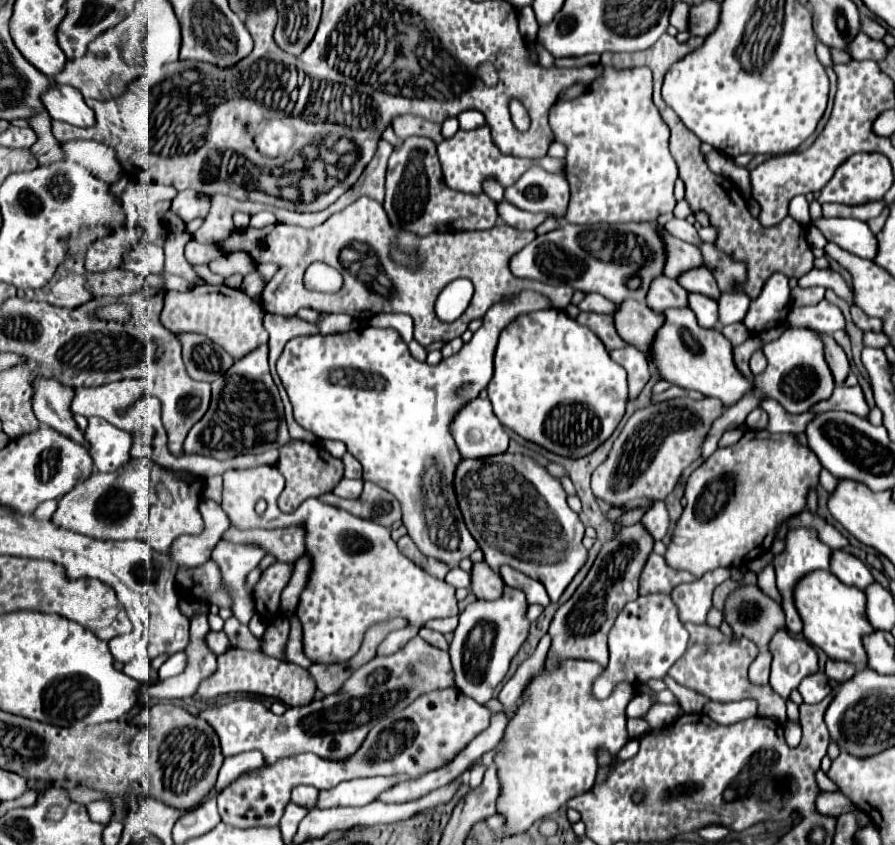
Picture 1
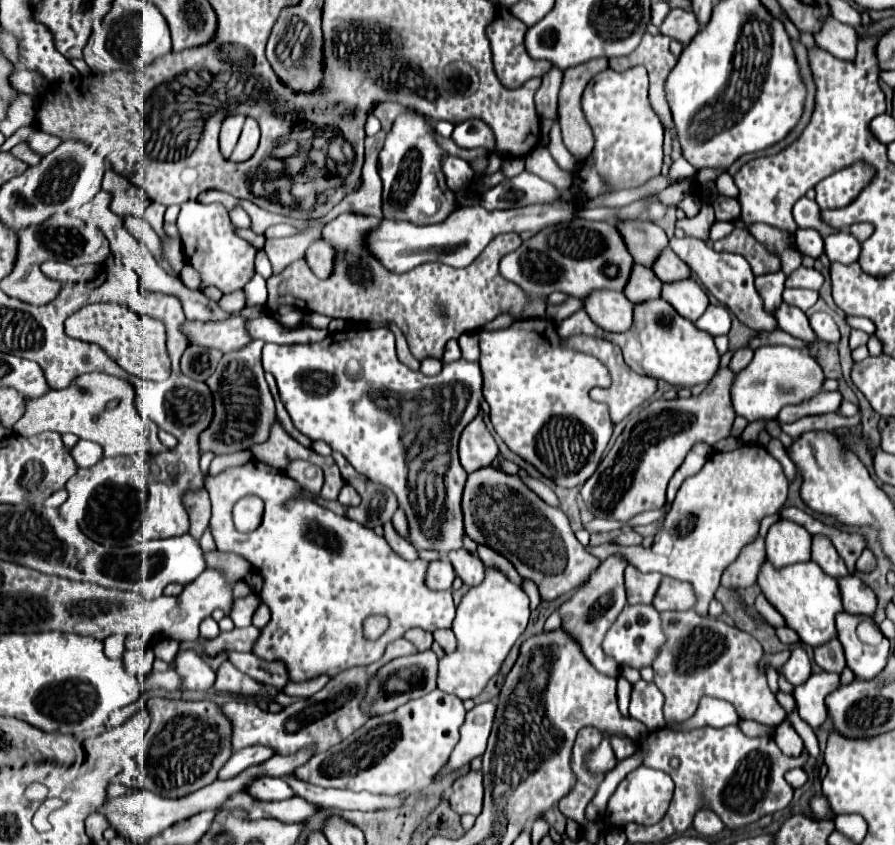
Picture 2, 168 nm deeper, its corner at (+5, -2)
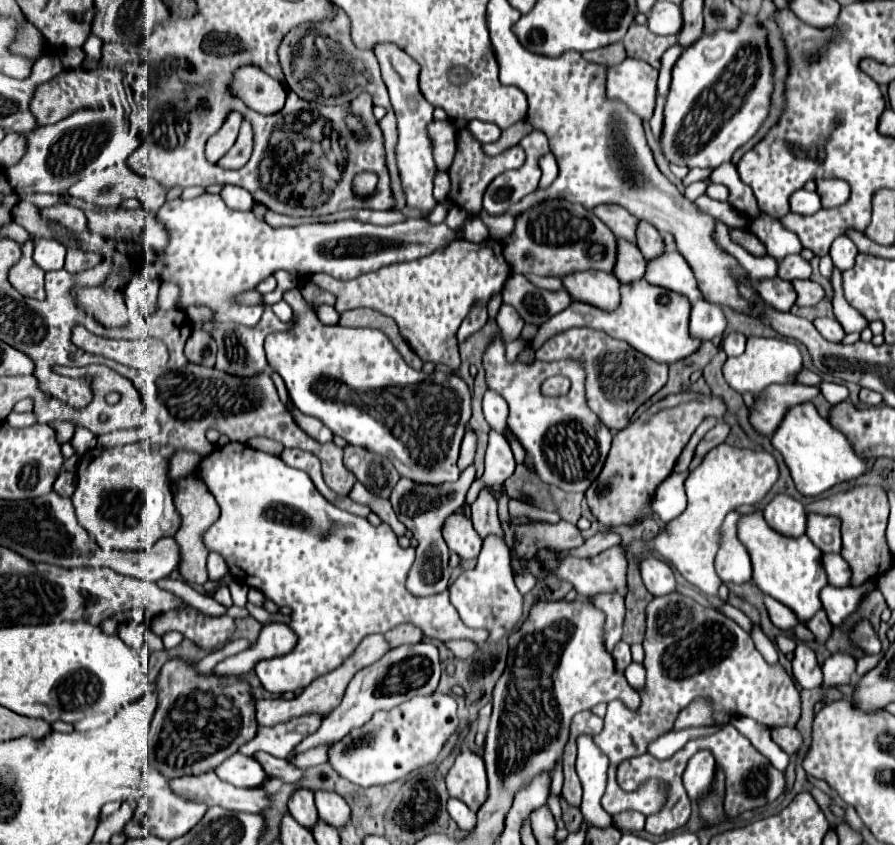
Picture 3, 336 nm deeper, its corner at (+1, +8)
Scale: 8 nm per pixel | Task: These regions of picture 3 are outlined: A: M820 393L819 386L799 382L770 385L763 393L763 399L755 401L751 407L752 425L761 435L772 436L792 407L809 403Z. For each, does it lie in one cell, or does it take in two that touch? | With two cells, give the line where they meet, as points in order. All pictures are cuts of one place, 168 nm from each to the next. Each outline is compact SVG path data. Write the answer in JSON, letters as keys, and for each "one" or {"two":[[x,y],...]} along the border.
{"A":"one"}

